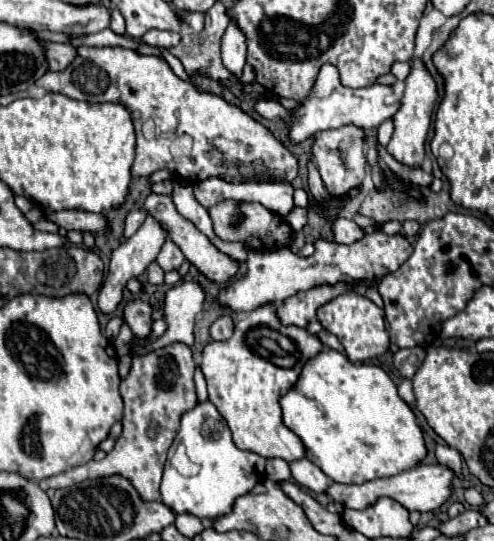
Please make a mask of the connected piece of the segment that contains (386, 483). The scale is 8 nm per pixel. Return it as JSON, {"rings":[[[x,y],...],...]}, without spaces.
{"rings":[[[417,465],[413,469],[407,469],[403,473],[397,473],[393,477],[373,479],[363,485],[345,485],[345,483],[331,483],[331,487],[325,491],[333,501],[339,501],[341,505],[369,505],[375,503],[375,499],[391,497],[401,505],[413,505],[413,511],[435,511],[451,497],[451,479],[453,471],[443,465]]]}

